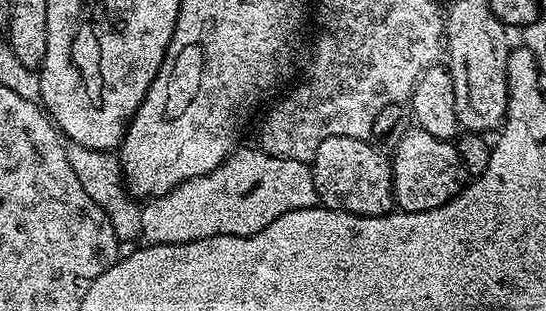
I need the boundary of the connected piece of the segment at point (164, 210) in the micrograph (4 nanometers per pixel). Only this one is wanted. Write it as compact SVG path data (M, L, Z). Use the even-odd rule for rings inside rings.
M254 146L242 147L232 151L224 163L217 165L217 169L201 177L193 177L164 195L158 195L156 199L146 200L139 209L142 242L147 245L188 243L218 235L252 235L265 229L265 225L277 221L281 213L314 207L319 203L319 194L315 192L311 168L304 160L282 159L266 155L264 151Z

